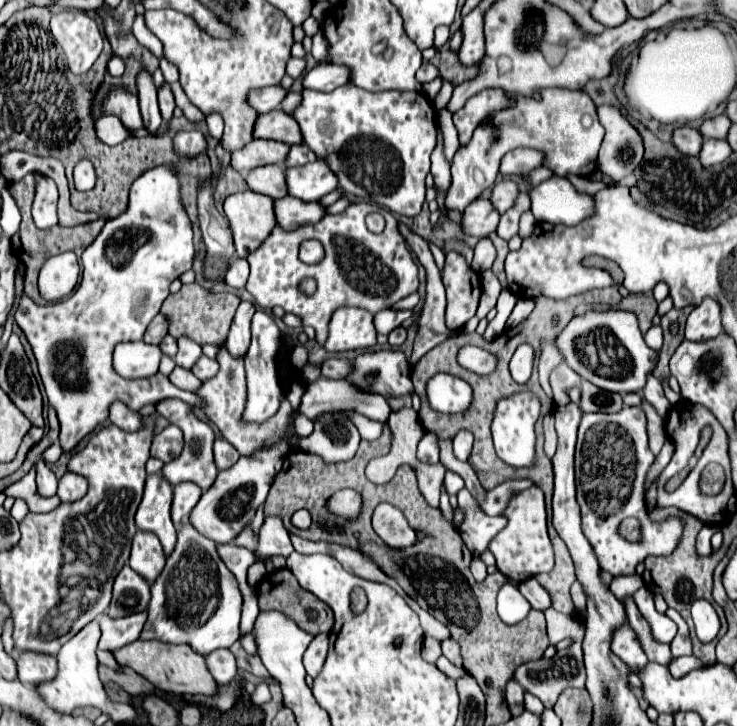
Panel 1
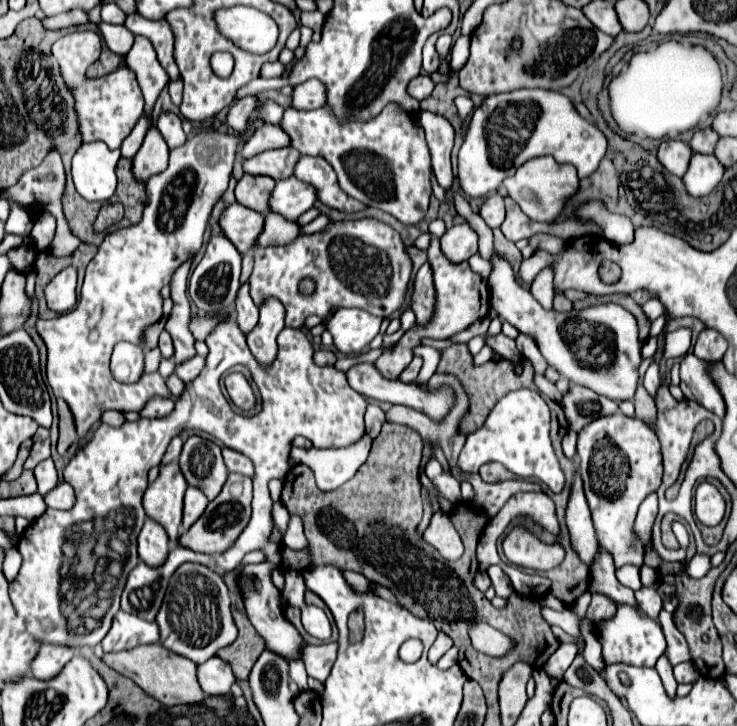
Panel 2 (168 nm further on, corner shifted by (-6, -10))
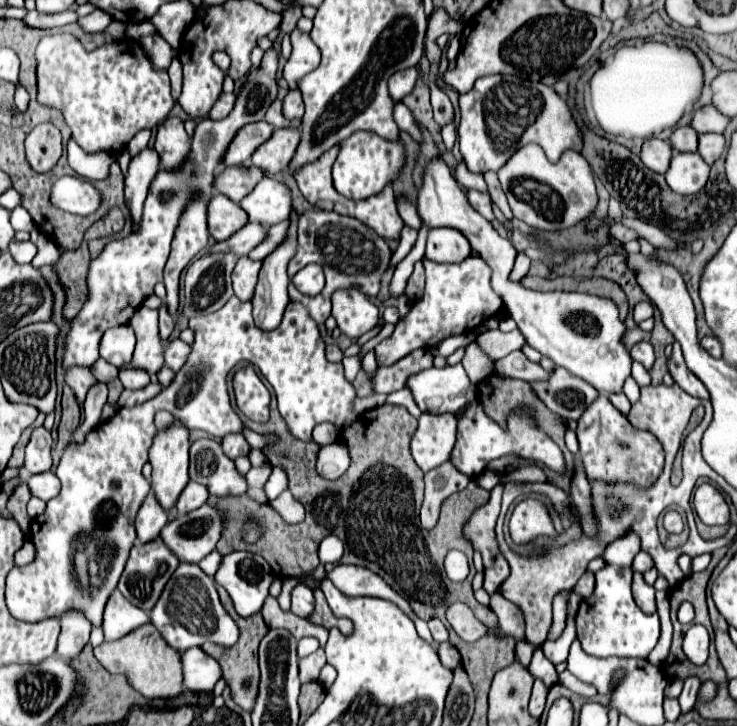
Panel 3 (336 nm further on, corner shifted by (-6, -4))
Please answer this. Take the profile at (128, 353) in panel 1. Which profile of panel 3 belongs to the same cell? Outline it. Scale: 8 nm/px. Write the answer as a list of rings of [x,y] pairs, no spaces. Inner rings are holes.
[[[120,326],[120,328],[110,328],[102,336],[100,342],[100,356],[110,362],[112,366],[120,368],[132,362],[132,354],[136,348],[136,336],[130,326]]]

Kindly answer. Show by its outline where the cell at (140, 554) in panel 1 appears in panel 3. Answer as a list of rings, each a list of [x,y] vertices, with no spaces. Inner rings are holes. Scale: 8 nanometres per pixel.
[[[150,492],[136,516],[136,534],[138,540],[144,542],[152,542],[152,538],[160,536],[160,530],[166,526],[168,516],[162,510],[162,506],[158,504],[158,500],[154,498],[154,494]]]

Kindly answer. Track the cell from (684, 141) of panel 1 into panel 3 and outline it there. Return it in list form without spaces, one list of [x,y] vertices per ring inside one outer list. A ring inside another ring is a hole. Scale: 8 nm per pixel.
[[[650,138],[644,142],[642,146],[642,162],[650,168],[656,170],[660,174],[666,174],[668,170],[668,162],[672,160],[672,146],[668,146],[668,140],[660,140],[660,138]]]

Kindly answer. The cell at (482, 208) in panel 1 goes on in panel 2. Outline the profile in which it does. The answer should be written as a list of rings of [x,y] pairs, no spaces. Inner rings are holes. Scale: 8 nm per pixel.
[[[466,222],[456,224],[440,238],[440,248],[452,264],[466,262],[472,254],[478,252],[478,234]]]

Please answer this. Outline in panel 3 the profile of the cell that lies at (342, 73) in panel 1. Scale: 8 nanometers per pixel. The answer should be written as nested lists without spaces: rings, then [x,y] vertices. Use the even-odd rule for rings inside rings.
[[[290,90],[284,98],[284,116],[286,118],[302,118],[304,112],[304,102],[302,102],[302,94],[300,90]]]

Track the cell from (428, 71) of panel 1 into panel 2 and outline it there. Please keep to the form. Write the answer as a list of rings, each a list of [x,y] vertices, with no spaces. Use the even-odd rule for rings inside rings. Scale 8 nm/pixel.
[[[420,74],[420,76],[416,76],[414,80],[410,80],[410,84],[408,84],[406,90],[408,90],[408,94],[410,94],[412,98],[424,100],[424,98],[430,96],[432,88],[434,88],[434,82],[430,80],[430,76],[428,76],[428,74]]]

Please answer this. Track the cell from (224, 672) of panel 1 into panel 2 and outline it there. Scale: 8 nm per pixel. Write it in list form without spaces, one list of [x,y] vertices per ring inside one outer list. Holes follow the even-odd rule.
[[[212,656],[198,666],[198,684],[204,694],[226,696],[230,692],[230,686],[234,684],[232,668],[228,668],[228,662]]]

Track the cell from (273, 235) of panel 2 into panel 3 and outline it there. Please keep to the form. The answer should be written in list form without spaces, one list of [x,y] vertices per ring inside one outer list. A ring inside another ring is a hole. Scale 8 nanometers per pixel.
[[[258,222],[246,224],[242,230],[238,230],[232,238],[226,242],[216,242],[210,252],[234,252],[236,256],[246,256],[252,248],[256,248],[260,242],[264,242],[268,236],[266,226],[260,226]]]

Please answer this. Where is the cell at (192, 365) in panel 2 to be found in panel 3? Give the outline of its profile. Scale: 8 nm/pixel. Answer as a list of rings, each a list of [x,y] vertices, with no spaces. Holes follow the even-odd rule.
[[[180,338],[172,340],[170,346],[168,346],[166,352],[164,352],[166,366],[170,366],[174,372],[178,372],[178,370],[184,366],[184,362],[188,360],[188,350],[190,350],[190,344],[182,342]]]

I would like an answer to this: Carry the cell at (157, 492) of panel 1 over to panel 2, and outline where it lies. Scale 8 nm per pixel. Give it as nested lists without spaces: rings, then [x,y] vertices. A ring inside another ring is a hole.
[[[178,462],[162,464],[158,478],[148,486],[144,494],[146,514],[162,524],[172,542],[178,540],[180,524],[182,524],[182,498],[188,484]]]

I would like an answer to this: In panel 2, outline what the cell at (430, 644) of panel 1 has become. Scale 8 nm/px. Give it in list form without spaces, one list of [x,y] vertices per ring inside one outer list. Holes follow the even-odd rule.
[[[440,631],[438,636],[428,652],[428,659],[432,664],[436,664],[438,660],[453,646],[452,639]]]

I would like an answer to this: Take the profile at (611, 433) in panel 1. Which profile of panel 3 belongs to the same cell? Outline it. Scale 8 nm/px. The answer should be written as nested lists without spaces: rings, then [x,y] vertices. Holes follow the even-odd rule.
[[[600,394],[600,398],[582,414],[576,434],[580,442],[580,460],[590,482],[630,482],[640,490],[648,490],[662,474],[664,450],[658,438],[646,430],[636,430],[628,418],[612,406],[606,394]]]

